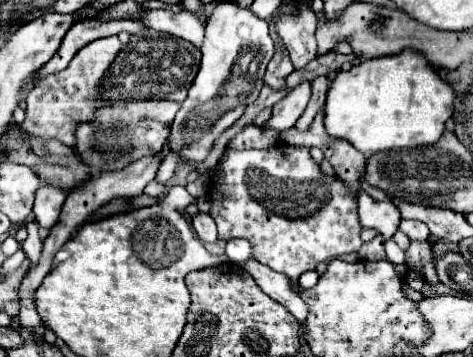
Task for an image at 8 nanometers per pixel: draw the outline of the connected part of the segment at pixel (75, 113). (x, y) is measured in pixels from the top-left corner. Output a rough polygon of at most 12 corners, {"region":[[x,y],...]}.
{"region":[[117,35],[85,45],[67,69],[35,77],[23,137],[75,145],[93,121]]}

